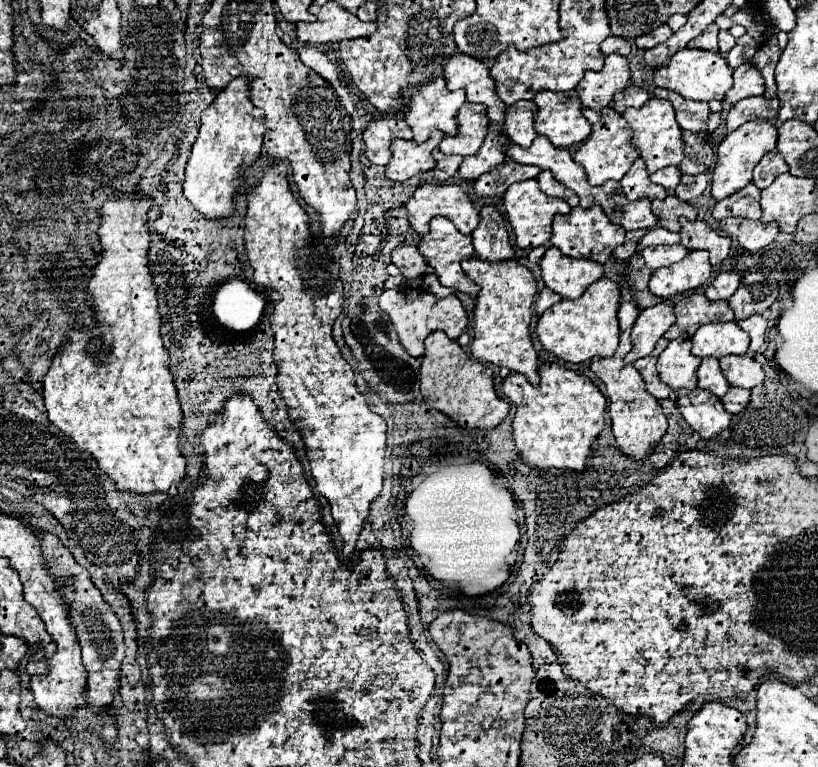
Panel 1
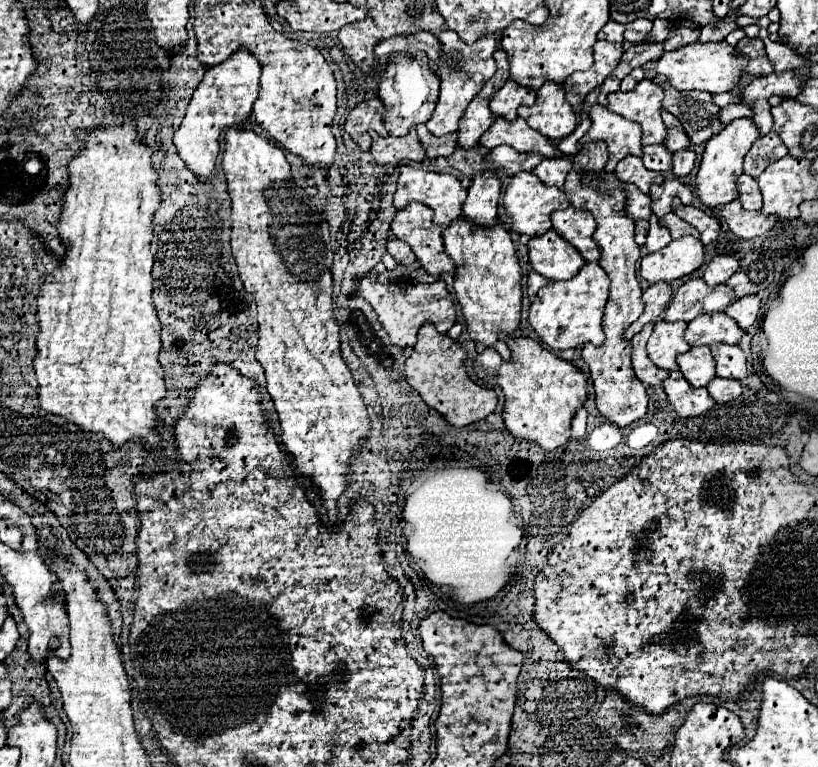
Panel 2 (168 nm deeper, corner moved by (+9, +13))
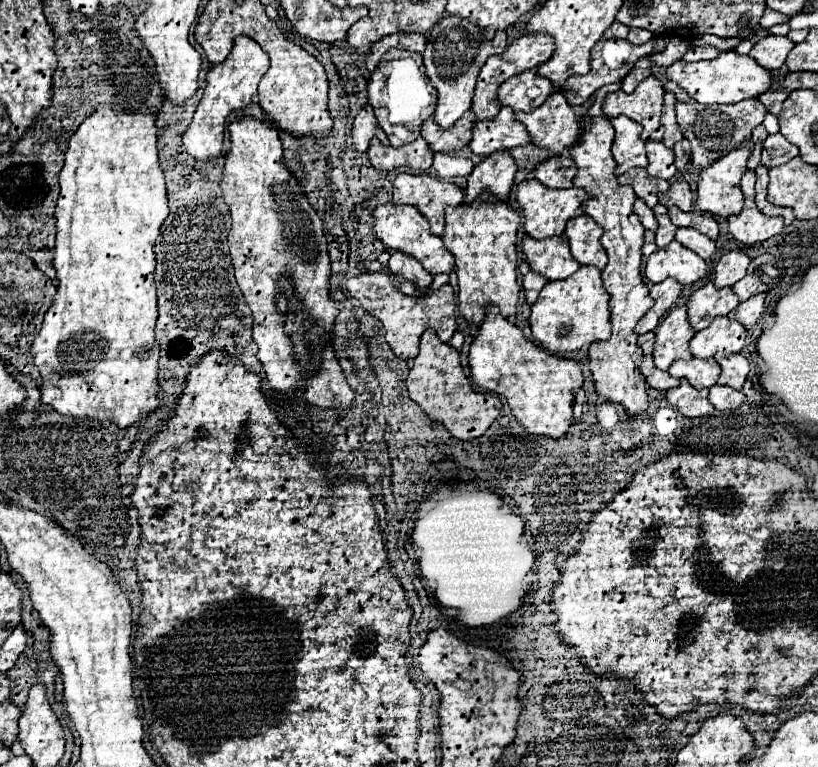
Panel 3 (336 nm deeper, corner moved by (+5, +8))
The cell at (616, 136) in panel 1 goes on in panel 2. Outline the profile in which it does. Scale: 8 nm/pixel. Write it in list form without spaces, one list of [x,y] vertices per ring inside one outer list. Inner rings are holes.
[[[592,105],[590,109],[590,129],[588,133],[578,141],[578,149],[584,149],[588,143],[604,141],[608,145],[608,163],[604,167],[606,173],[612,173],[620,159],[626,155],[642,155],[640,145],[640,125],[634,125],[632,121],[626,121],[624,117],[618,117],[616,113],[608,111],[604,105]]]

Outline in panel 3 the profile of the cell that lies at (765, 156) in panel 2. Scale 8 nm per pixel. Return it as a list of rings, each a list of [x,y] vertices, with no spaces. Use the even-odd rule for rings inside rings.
[[[772,134],[766,138],[764,150],[762,150],[762,164],[766,168],[784,164],[796,156],[798,156],[798,148],[794,144],[790,144],[782,134]]]

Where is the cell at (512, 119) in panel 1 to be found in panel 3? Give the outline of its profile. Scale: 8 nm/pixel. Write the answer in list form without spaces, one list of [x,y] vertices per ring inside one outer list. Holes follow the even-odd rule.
[[[534,66],[514,78],[508,78],[500,86],[498,100],[500,106],[510,106],[514,112],[530,112],[541,106],[553,92],[552,82],[538,76],[538,68]]]

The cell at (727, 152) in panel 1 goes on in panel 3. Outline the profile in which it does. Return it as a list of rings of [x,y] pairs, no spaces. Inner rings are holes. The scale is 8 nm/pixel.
[[[748,142],[746,146],[740,146],[738,150],[732,150],[728,156],[714,162],[714,166],[708,166],[706,170],[700,172],[700,180],[698,180],[698,188],[696,188],[696,204],[702,212],[720,216],[720,218],[740,214],[742,202],[744,202],[742,192],[740,192],[740,178],[746,172],[746,160],[750,158],[752,148],[754,148],[754,144]]]

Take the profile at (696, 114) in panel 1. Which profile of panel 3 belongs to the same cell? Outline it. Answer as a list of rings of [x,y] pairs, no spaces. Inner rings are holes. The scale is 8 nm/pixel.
[[[686,98],[676,102],[676,116],[684,138],[692,144],[692,164],[702,170],[712,166],[718,158],[734,148],[746,144],[752,136],[752,130],[762,124],[766,108],[758,98],[748,98],[746,102],[738,102],[738,106],[702,106],[692,98]]]

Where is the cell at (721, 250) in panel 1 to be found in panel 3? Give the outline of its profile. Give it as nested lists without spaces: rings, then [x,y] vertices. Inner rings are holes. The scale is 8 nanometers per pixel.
[[[670,208],[668,216],[674,226],[686,226],[686,228],[696,228],[702,234],[706,234],[710,240],[718,238],[718,222],[714,216],[708,216],[704,212],[682,212],[678,208]]]

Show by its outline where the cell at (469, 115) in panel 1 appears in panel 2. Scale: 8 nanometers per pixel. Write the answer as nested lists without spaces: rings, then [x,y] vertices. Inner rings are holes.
[[[444,29],[438,35],[438,41],[442,45],[442,65],[438,67],[440,77],[440,99],[434,111],[434,117],[426,123],[428,131],[436,137],[456,133],[460,129],[460,119],[466,111],[466,105],[478,95],[482,85],[494,75],[496,61],[492,53],[496,51],[496,39],[494,37],[480,37],[476,43],[468,45],[464,43],[456,31]]]

